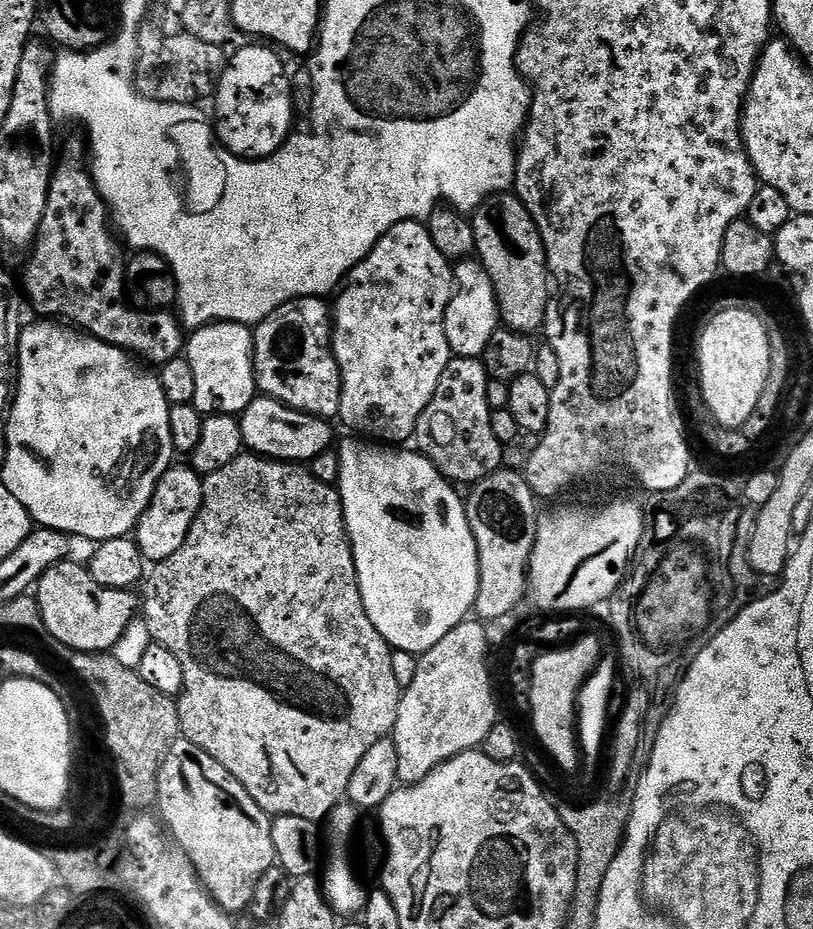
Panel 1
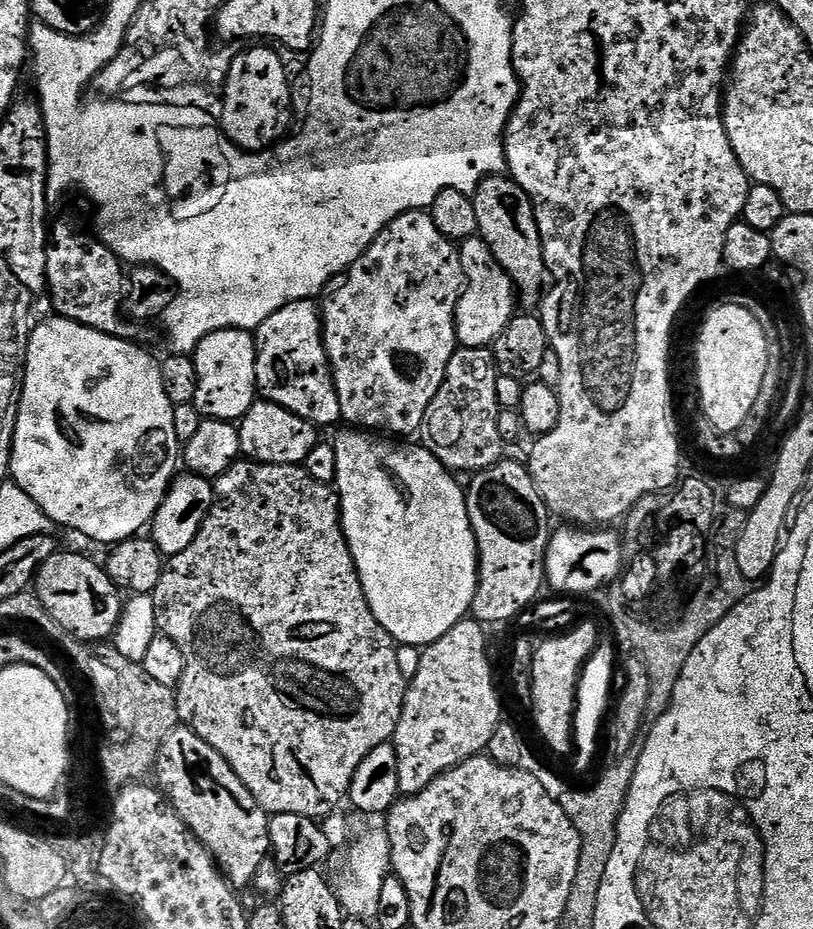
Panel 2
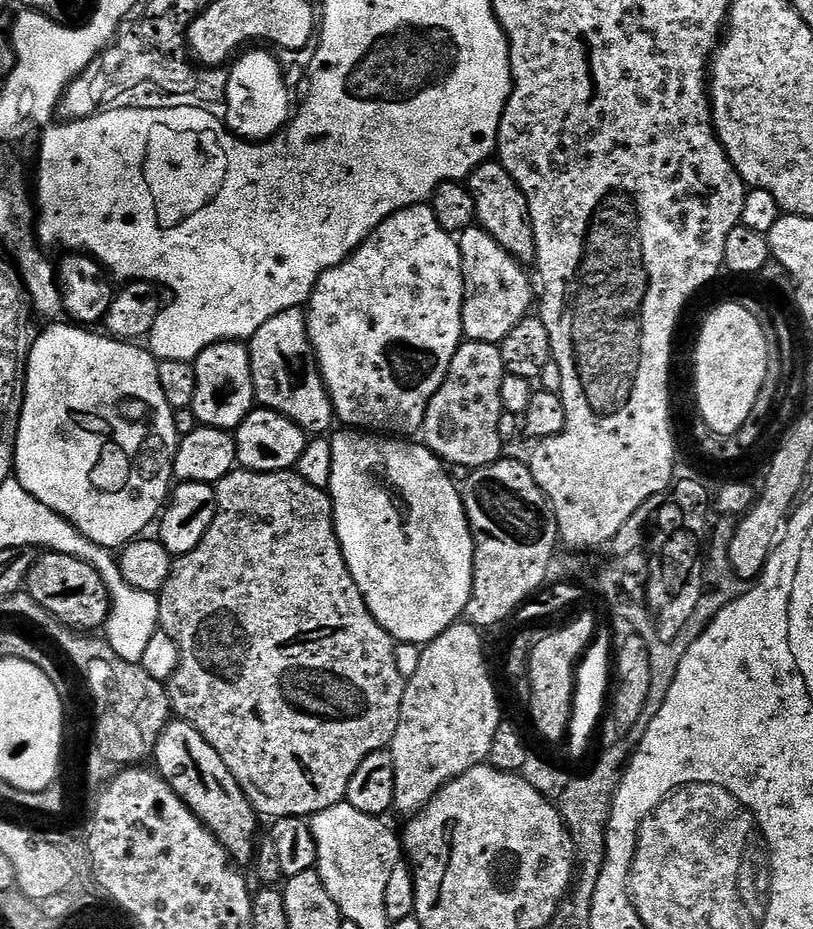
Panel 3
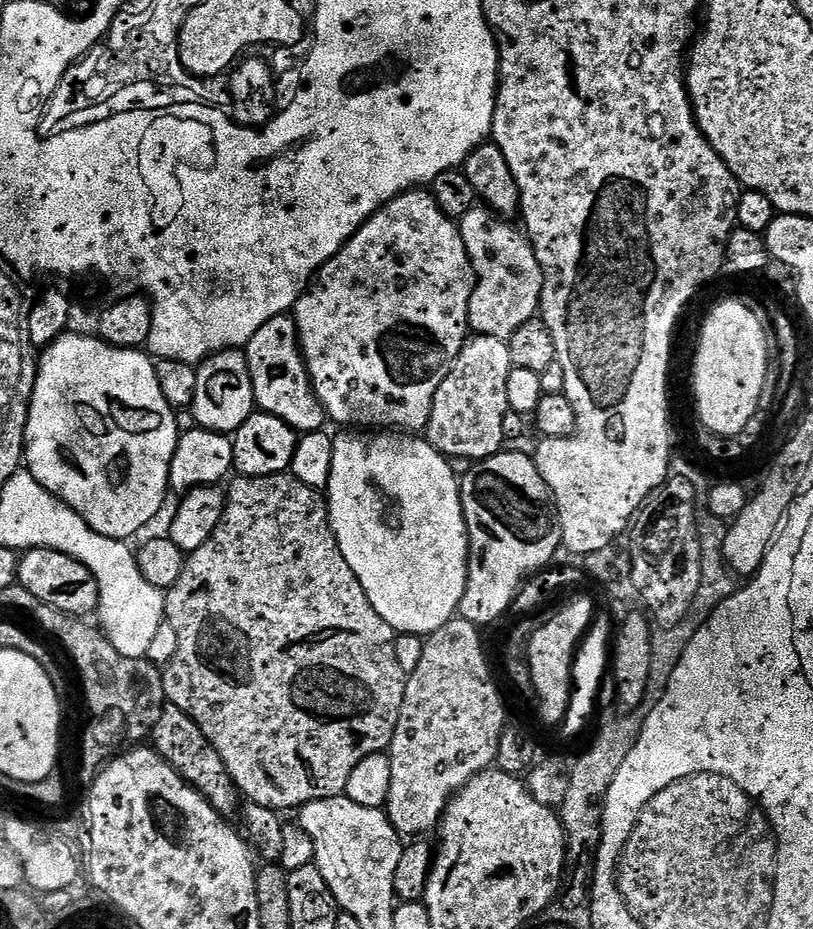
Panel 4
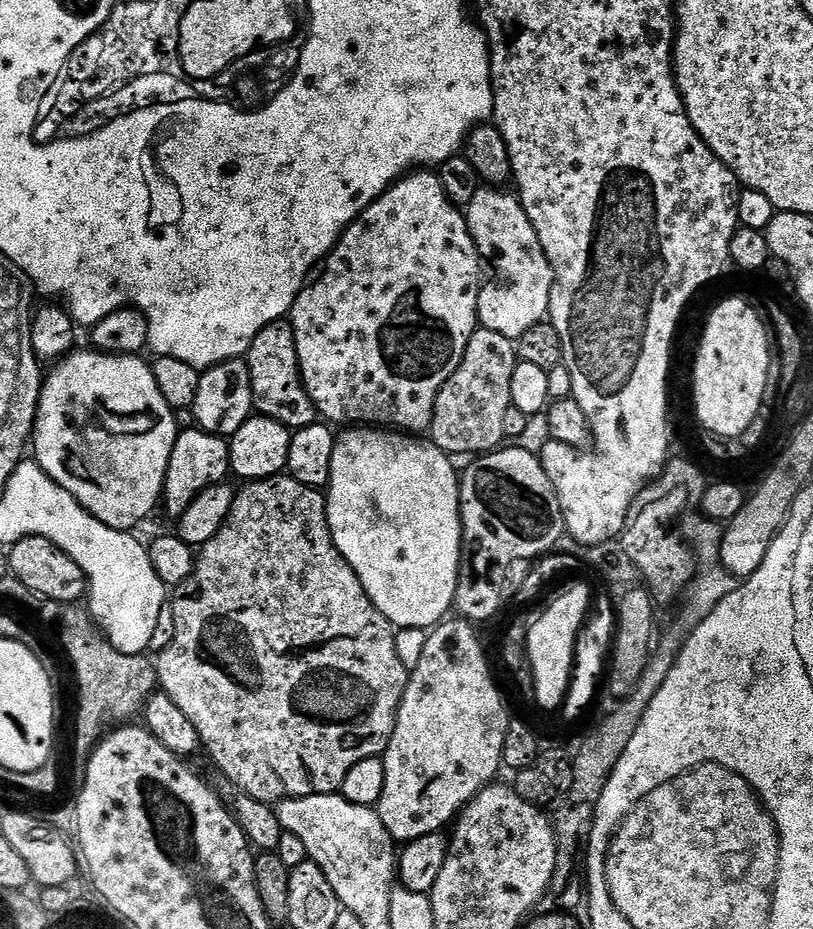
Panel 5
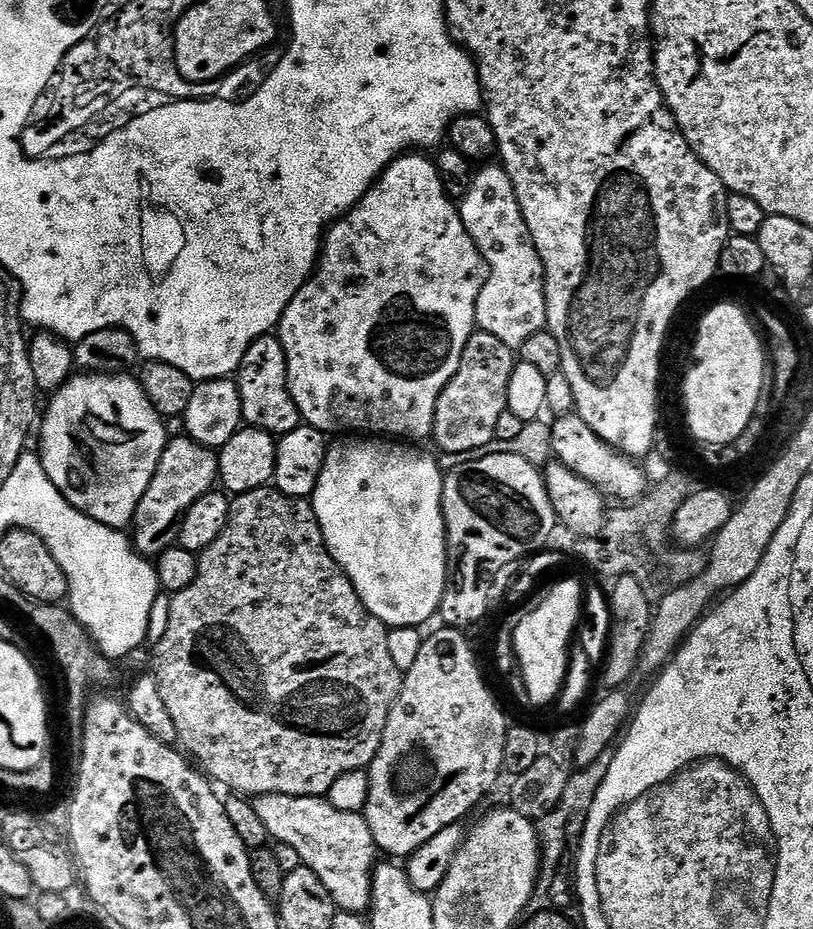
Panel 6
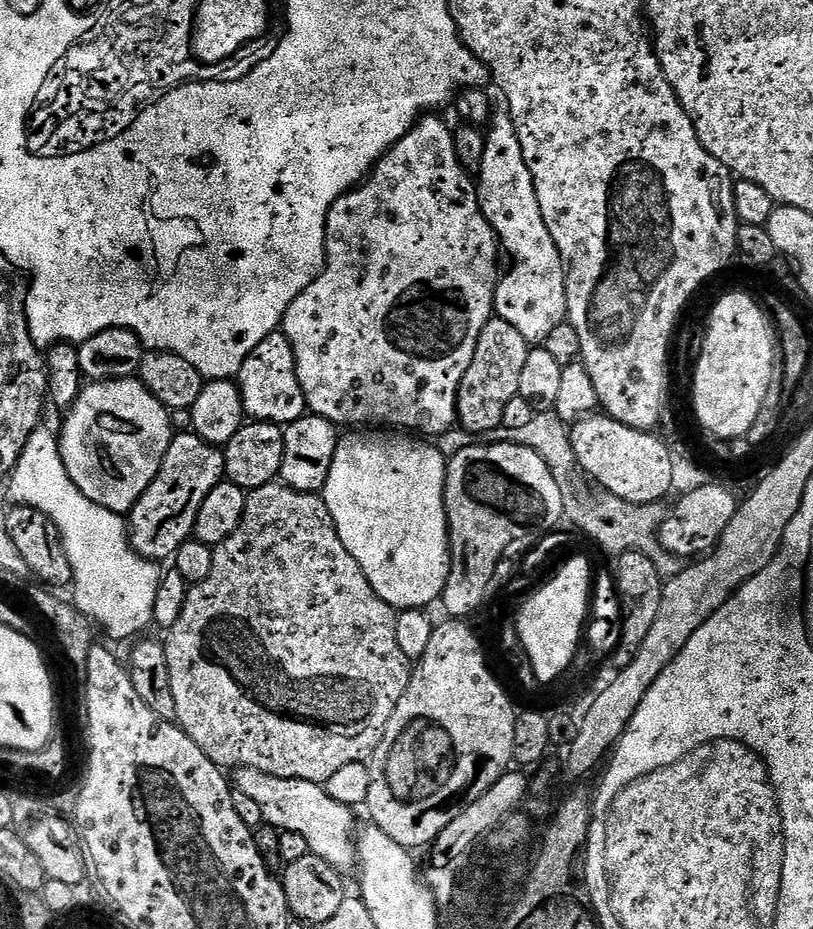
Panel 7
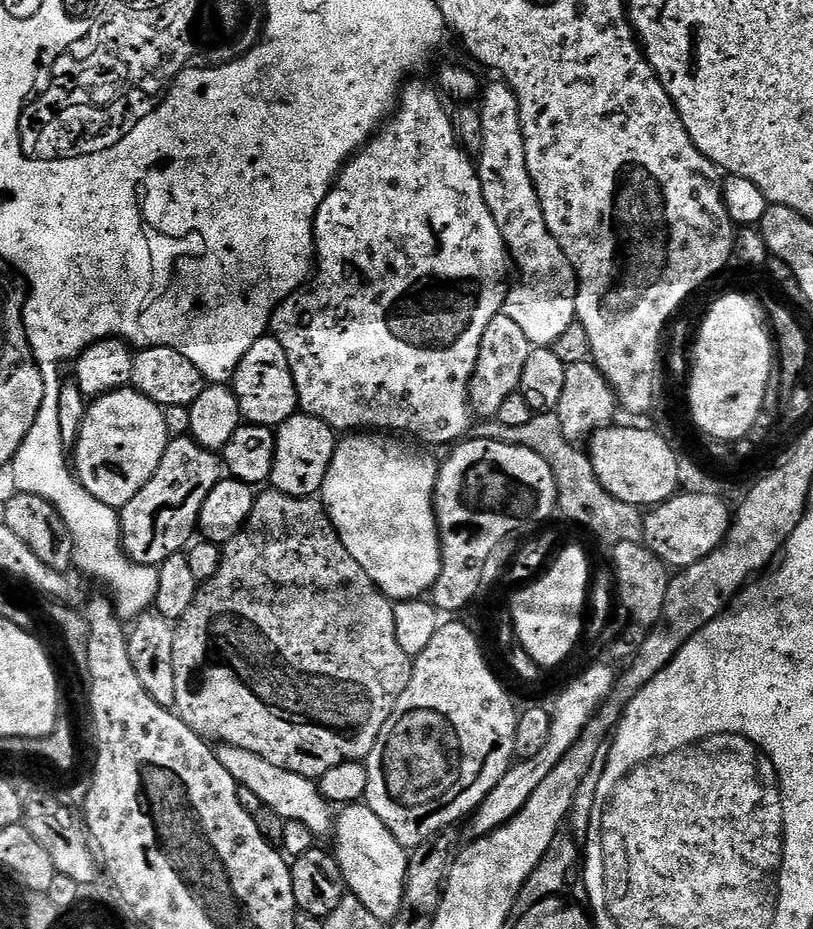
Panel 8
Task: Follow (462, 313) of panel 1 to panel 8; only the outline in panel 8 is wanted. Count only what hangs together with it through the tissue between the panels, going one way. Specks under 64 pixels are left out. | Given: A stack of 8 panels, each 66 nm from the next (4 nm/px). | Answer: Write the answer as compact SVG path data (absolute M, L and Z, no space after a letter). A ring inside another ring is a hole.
M495 83L483 89L478 104L482 118L478 175L484 202L508 245L515 267L516 264L520 267L520 281L507 289L502 312L526 334L532 345L546 348L554 345L576 323L575 273L546 226L536 187L528 173L516 96L510 85Z

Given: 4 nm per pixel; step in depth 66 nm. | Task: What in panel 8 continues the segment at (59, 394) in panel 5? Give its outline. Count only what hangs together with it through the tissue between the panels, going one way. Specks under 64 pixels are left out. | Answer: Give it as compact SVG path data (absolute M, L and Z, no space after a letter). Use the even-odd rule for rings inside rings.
M131 386L95 397L88 404L74 449L74 475L98 502L119 510L150 482L170 439L164 411Z

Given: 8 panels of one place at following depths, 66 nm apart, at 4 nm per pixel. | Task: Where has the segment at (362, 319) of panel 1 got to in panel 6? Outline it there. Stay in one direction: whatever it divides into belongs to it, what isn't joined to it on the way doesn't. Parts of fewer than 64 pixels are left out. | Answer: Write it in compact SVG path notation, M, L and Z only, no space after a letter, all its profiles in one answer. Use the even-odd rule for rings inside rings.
M428 154L397 156L392 165L380 175L380 179L372 185L371 190L346 215L341 216L327 229L316 271L300 287L298 294L294 294L278 325L278 335L288 355L288 388L300 407L301 417L312 427L320 428L326 434L333 434L332 432L338 431L339 428L353 428L356 431L353 433L356 434L379 434L384 438L403 438L408 442L424 442L420 440L432 436L440 395L446 390L450 378L458 374L462 366L462 354L472 333L477 331L476 307L486 279L484 253L468 232L468 225L460 216L457 201L455 204L448 197L444 184L446 185L446 180L437 161L433 157L431 160Z

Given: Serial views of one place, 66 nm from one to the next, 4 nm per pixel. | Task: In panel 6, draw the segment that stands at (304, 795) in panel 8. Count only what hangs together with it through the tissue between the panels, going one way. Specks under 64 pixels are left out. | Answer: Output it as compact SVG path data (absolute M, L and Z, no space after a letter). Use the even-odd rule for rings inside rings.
M264 794L259 800L260 820L266 827L281 828L297 836L292 838L305 840L312 847L312 856L326 873L328 889L336 899L337 909L367 913L372 907L372 881L378 864L378 845L372 827L368 825L368 817L358 812L340 810L327 798L319 796Z

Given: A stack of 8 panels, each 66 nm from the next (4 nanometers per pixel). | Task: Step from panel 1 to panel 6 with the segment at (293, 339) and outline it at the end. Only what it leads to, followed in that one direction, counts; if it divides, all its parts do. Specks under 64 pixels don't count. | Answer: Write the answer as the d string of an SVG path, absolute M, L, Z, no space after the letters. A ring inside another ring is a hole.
M279 335L260 336L254 341L240 364L238 383L244 402L244 419L249 425L273 434L283 434L300 427L300 407L288 388L288 355Z

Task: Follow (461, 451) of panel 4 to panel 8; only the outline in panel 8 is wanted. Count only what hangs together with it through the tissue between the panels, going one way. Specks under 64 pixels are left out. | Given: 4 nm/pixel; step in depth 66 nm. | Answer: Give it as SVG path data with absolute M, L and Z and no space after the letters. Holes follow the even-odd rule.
M506 315L496 316L490 326L486 326L482 346L478 346L478 362L468 387L468 403L472 405L473 417L491 421L498 414L502 402L520 390L522 370L526 370L526 358L530 358L533 347L526 334L522 334L522 330Z

